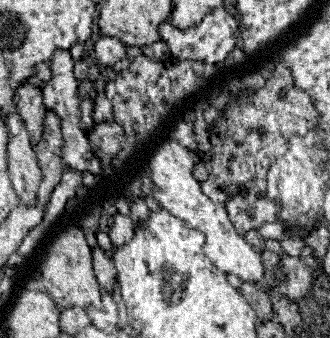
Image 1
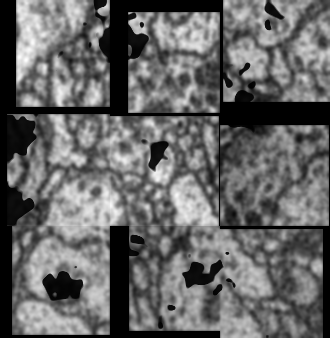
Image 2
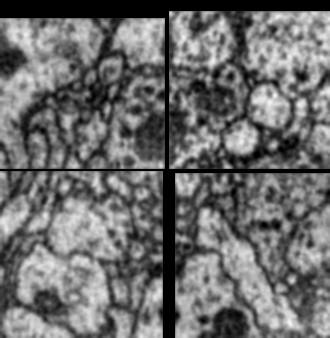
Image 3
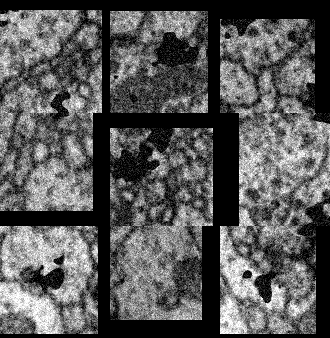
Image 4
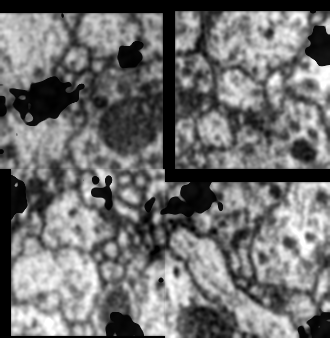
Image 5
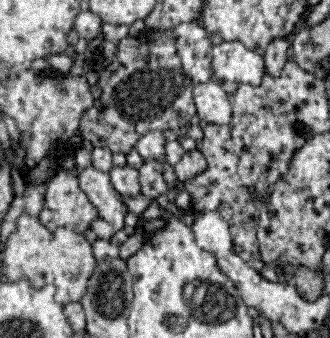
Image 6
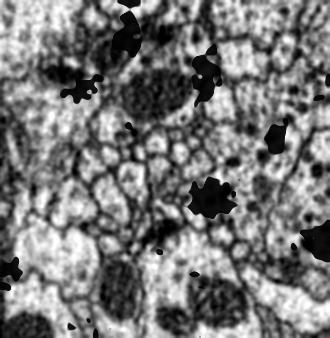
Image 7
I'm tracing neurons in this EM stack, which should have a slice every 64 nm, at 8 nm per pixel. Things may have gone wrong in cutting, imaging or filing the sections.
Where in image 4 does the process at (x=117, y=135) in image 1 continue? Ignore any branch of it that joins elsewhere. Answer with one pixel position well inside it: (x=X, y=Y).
(x=67, y=121)

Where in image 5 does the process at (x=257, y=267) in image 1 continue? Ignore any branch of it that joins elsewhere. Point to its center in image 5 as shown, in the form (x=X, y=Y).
(x=205, y=258)

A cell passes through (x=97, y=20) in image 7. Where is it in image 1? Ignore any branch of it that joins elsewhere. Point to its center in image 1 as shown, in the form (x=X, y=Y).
(x=108, y=50)

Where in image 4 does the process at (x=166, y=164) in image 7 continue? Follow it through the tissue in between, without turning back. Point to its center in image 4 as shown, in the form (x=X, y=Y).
(x=157, y=191)

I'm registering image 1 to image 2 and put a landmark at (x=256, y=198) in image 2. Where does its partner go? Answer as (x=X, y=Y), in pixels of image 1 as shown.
(x=245, y=173)

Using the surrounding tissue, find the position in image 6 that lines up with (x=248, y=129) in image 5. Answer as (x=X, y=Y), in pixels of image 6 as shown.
(x=247, y=103)

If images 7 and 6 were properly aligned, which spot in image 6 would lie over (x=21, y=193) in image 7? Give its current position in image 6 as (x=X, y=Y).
(x=13, y=194)

